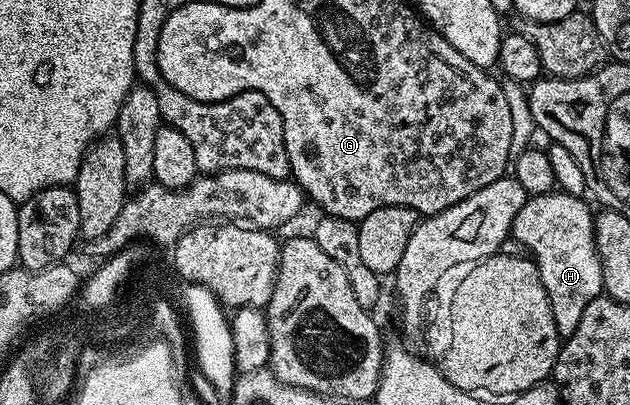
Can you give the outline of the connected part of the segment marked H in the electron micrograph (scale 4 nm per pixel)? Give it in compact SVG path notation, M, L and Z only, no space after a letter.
M554 189L549 195L534 195L529 197L526 205L518 209L512 222L513 240L517 239L522 246L528 247L527 254L536 264L542 277L542 285L550 301L550 313L554 313L554 325L561 337L567 337L578 329L578 321L582 321L582 313L586 305L594 301L604 291L604 274L600 264L600 254L596 248L596 221L594 211L584 204L579 195L567 195L565 191Z

